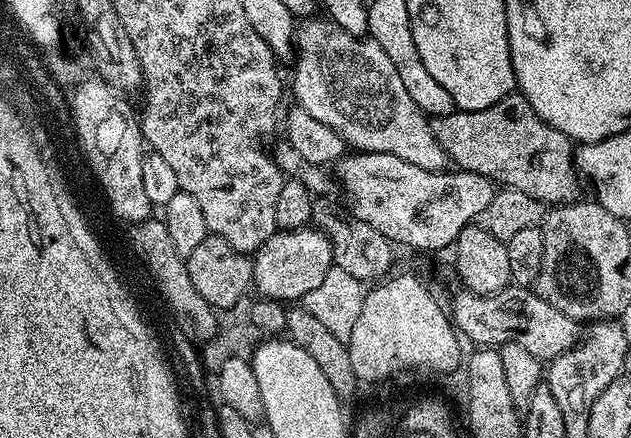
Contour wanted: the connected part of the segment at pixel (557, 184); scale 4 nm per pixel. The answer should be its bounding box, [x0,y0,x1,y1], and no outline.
[432,92,579,204]

